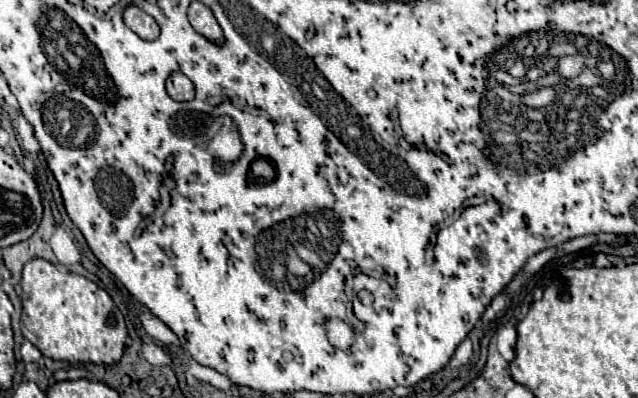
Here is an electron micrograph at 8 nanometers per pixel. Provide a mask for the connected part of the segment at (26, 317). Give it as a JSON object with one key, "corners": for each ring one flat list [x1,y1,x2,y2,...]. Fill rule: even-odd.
{"corners":[[33,259,23,267,23,337,45,357,67,363,117,363,123,355,127,325,113,299,97,283,59,271,45,259]]}

